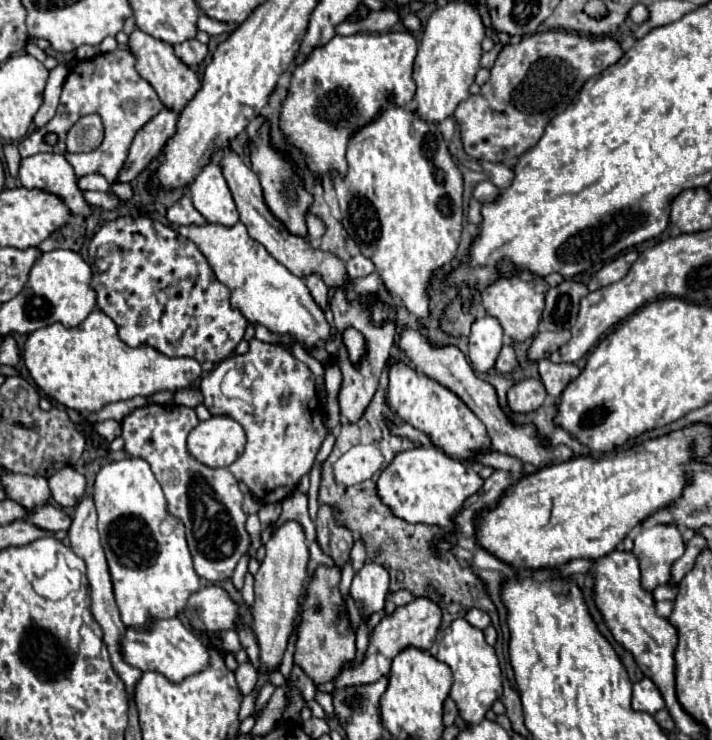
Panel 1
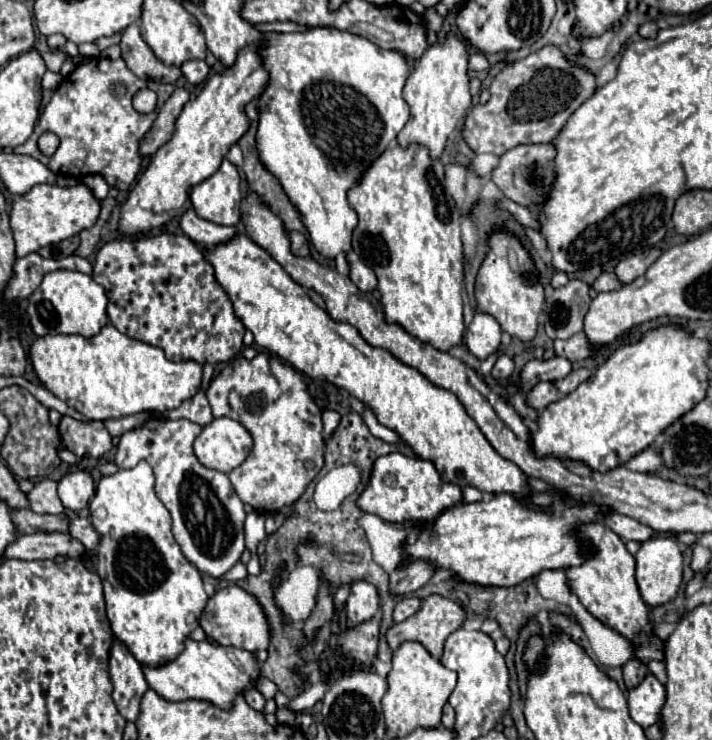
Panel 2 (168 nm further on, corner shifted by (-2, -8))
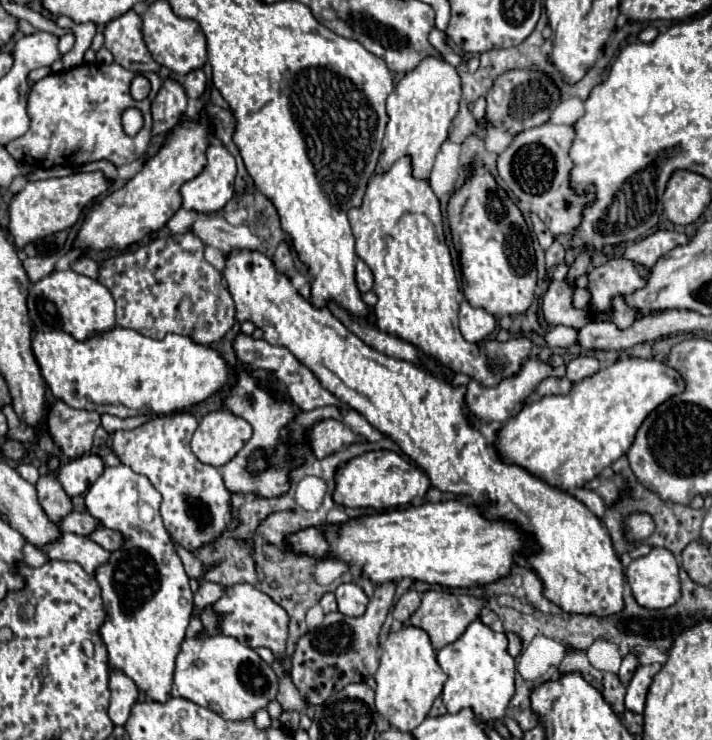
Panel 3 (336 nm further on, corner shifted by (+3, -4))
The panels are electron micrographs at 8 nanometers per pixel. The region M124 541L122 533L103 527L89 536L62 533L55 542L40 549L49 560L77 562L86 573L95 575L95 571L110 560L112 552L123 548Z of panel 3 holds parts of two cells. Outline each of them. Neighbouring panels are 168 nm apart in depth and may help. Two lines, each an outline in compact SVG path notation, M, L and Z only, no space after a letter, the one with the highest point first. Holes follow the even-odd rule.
M105 527L101 529L97 528L89 537L91 541L96 542L96 544L102 546L102 549L108 550L110 553L123 548L123 543L125 541L125 536L122 533Z
M62 533L55 542L41 547L49 560L77 562L86 573L95 575L95 571L110 560L111 553L91 541L89 536L74 533Z

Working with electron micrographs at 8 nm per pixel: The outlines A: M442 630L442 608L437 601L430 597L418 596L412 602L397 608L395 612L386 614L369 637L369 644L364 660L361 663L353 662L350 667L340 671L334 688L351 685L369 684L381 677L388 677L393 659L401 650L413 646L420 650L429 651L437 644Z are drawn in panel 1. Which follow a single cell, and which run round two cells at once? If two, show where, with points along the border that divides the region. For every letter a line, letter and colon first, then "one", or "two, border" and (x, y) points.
A: one

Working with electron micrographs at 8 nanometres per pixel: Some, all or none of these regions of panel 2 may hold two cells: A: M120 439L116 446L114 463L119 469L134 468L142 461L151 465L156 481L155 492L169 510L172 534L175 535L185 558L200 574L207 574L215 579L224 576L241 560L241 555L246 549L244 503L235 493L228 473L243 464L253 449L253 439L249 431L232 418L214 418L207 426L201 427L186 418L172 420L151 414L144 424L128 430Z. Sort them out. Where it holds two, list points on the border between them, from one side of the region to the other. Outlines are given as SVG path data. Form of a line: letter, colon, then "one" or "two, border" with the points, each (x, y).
A: two, border (202, 427), (193, 440), (194, 455), (207, 467), (218, 469), (227, 474)

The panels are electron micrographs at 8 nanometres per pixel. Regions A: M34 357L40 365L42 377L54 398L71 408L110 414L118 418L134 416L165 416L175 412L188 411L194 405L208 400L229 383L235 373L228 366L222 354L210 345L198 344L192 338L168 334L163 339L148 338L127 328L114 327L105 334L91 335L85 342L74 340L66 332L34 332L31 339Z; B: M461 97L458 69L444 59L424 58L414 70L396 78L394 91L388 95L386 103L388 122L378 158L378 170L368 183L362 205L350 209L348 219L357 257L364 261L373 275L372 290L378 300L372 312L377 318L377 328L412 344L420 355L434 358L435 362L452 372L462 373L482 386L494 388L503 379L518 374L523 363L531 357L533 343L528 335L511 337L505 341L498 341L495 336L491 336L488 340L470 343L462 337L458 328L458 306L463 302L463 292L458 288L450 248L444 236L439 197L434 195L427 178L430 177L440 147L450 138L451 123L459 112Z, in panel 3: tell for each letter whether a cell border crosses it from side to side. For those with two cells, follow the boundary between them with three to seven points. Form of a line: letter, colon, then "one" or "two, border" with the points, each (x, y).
A: one
B: two, border (378, 170), (387, 170), (406, 155), (411, 163), (411, 173), (417, 179), (426, 180)

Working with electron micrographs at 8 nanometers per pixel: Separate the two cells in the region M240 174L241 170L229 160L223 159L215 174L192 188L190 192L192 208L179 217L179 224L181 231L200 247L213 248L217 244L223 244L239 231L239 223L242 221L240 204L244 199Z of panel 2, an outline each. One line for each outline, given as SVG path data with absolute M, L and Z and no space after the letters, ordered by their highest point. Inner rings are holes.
M223 159L215 174L194 186L190 200L197 216L221 226L239 227L240 204L244 199L240 174L241 170Z
M193 207L185 211L179 219L181 231L200 247L213 248L217 244L223 244L223 242L233 238L240 229L204 220L204 218L197 216Z

